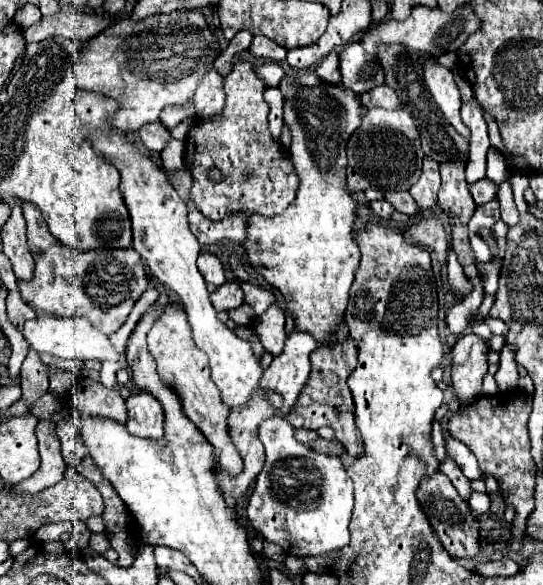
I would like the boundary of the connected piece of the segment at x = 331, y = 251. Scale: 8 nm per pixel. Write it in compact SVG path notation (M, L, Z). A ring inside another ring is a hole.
M308 69L296 77L286 77L280 83L284 95L284 123L292 133L290 159L300 179L294 203L280 215L264 217L260 213L250 215L250 229L244 241L248 261L252 267L274 285L286 299L286 309L294 317L296 329L312 333L318 341L328 343L332 337L332 327L336 327L346 311L348 291L354 281L354 273L360 265L360 249L354 239L356 221L356 199L346 185L346 143L350 135L362 123L360 97L346 87L336 87L332 83L320 83L320 77Z

